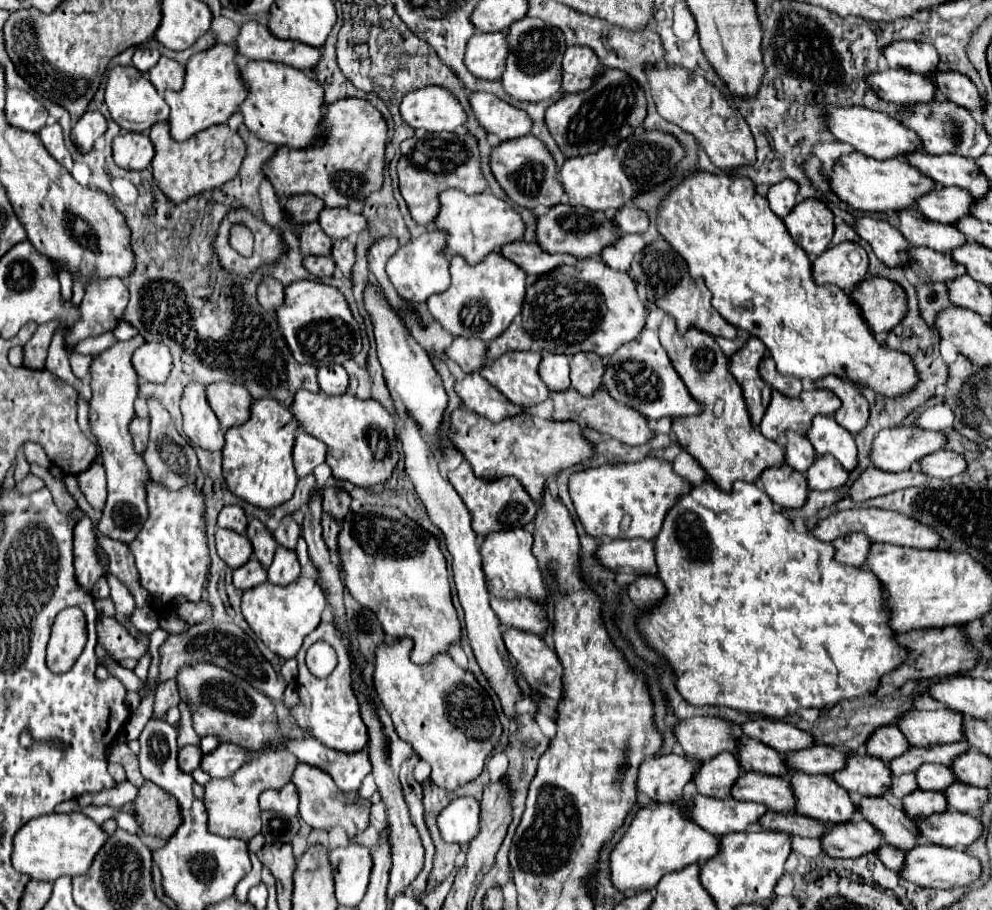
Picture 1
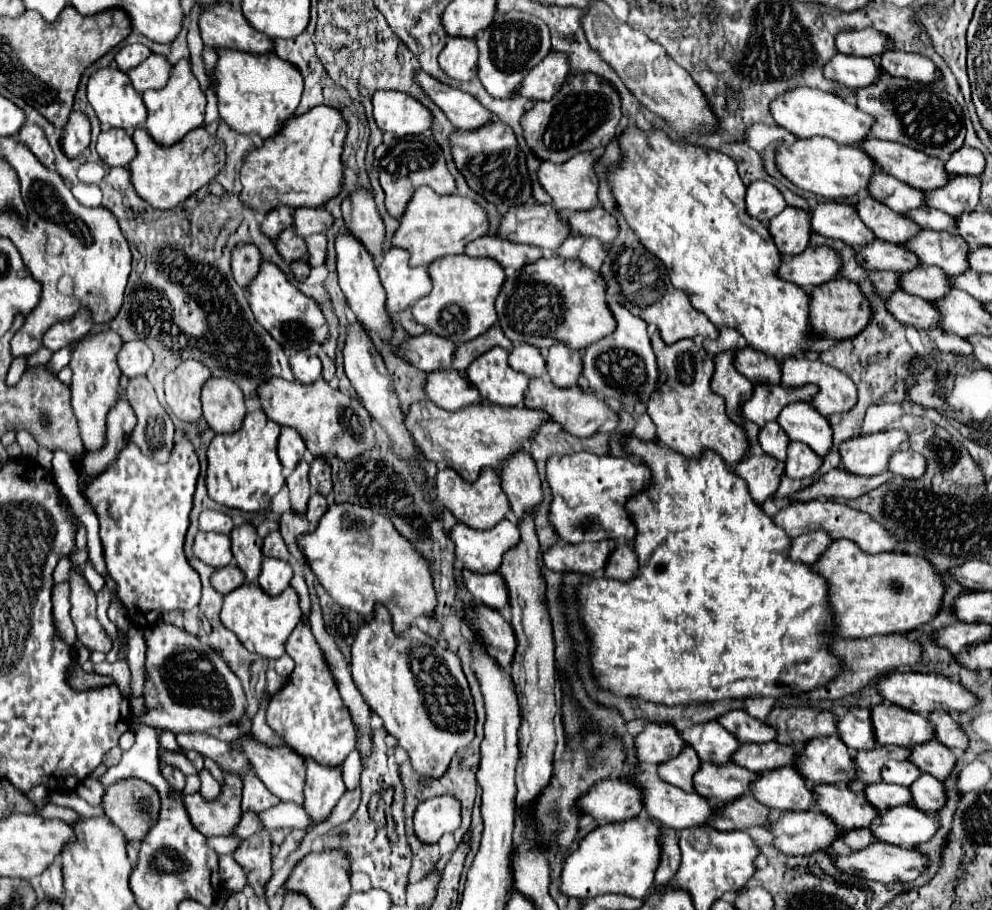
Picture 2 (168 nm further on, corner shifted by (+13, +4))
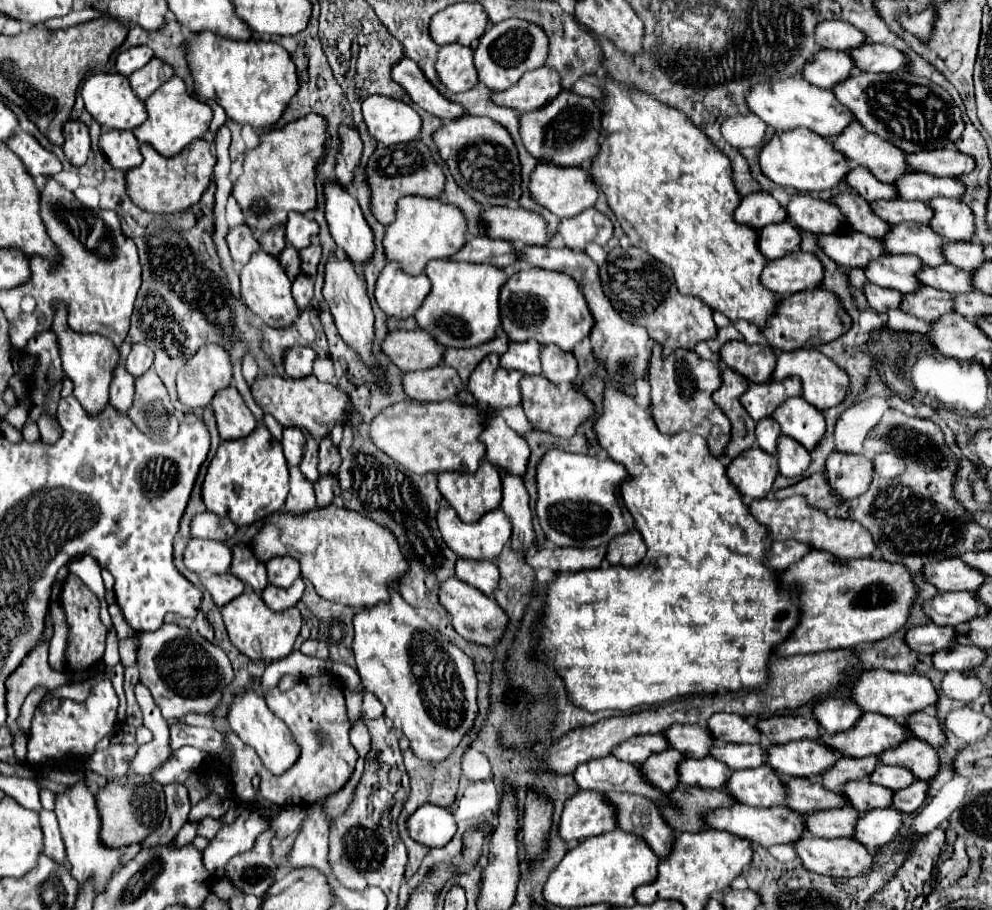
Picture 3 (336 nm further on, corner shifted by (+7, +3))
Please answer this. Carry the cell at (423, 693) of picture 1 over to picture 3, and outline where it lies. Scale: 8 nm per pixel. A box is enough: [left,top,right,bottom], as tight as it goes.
[353,589,477,761]

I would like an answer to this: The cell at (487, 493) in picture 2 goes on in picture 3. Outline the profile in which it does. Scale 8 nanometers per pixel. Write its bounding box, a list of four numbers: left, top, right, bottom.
[437,459,501,523]

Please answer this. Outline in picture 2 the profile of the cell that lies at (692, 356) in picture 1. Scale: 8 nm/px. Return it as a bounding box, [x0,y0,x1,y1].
[647,330,749,466]

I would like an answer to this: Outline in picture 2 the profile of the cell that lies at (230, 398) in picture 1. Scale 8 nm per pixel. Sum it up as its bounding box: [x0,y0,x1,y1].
[201,378,245,432]

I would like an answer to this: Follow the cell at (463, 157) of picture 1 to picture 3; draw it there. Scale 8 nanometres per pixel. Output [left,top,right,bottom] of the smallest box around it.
[365,141,445,225]

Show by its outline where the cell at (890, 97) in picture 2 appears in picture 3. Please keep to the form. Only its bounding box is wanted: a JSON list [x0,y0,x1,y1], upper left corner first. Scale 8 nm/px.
[833,71,963,155]

